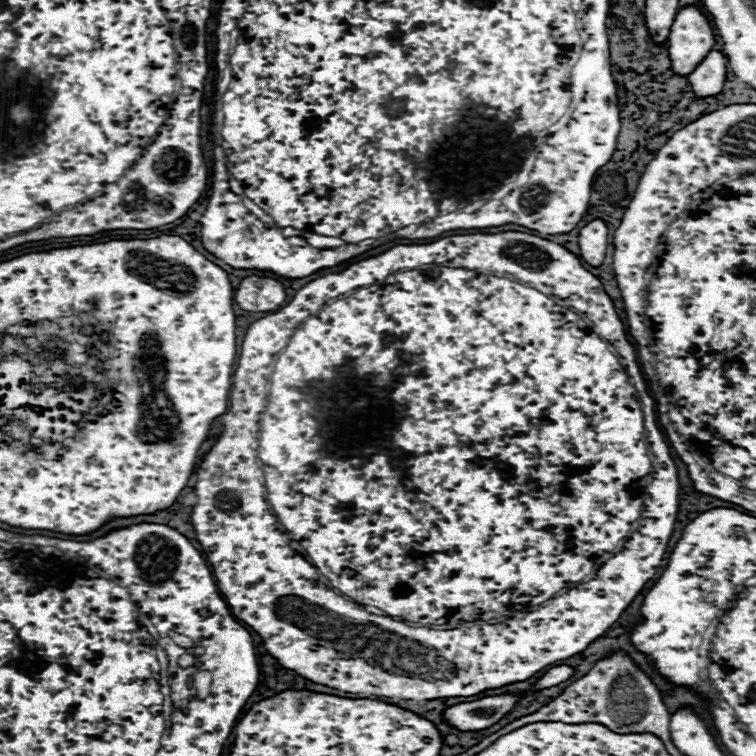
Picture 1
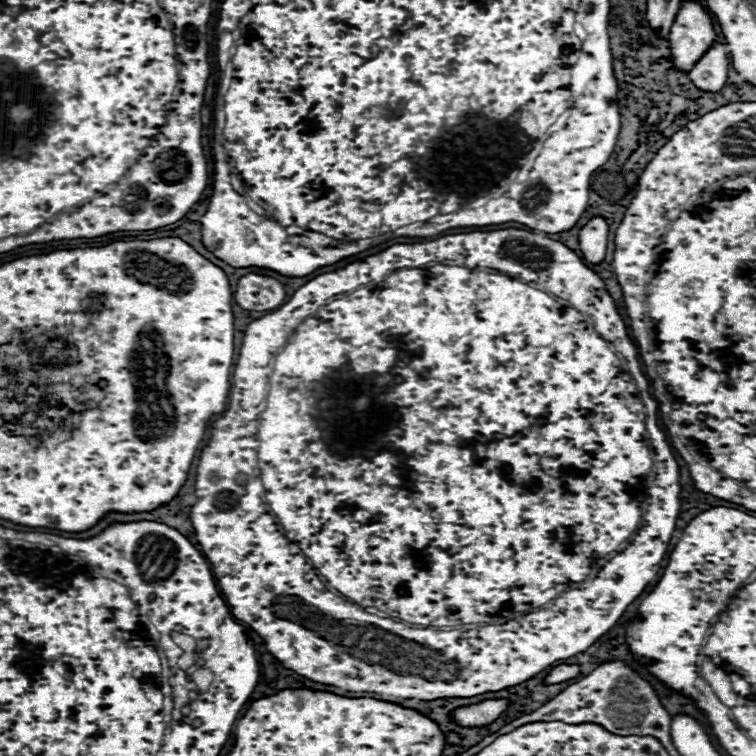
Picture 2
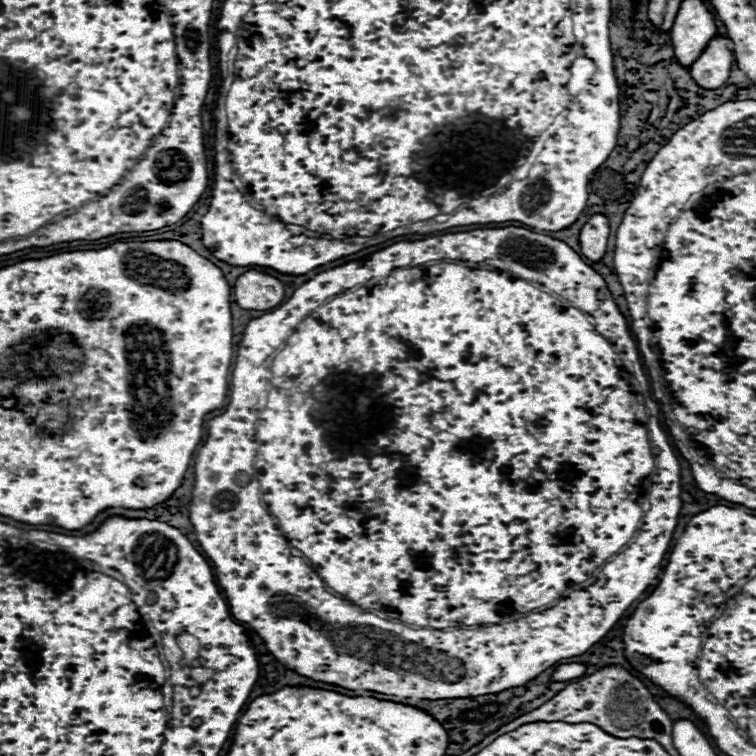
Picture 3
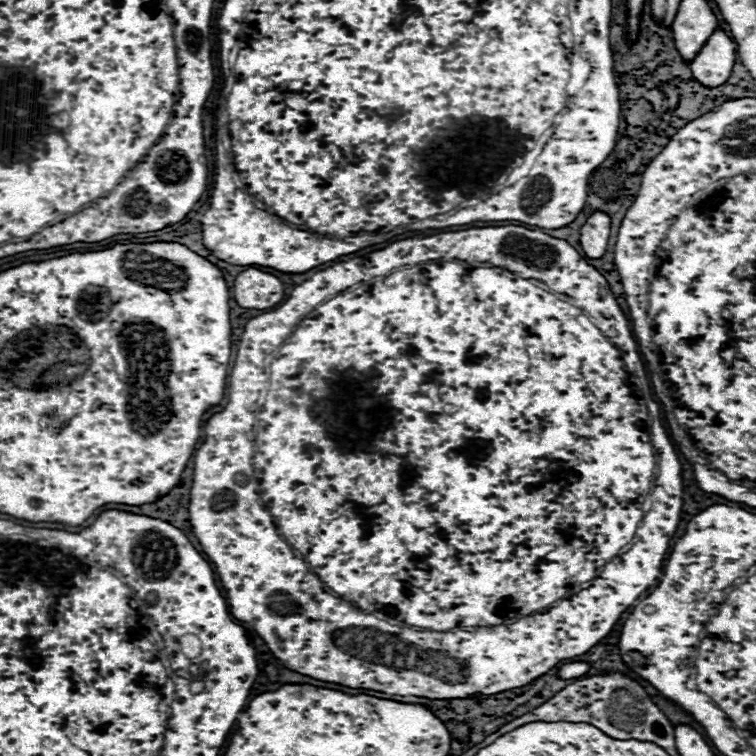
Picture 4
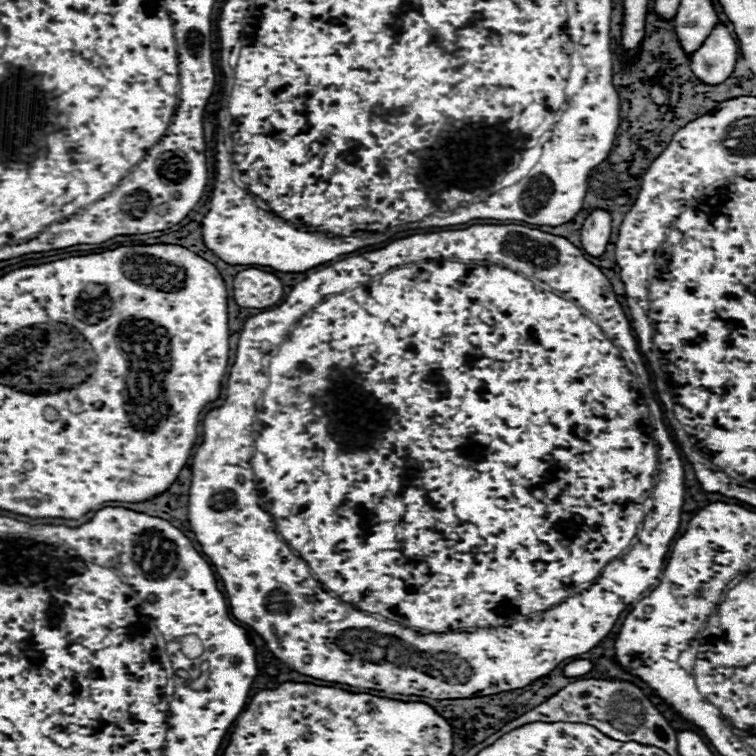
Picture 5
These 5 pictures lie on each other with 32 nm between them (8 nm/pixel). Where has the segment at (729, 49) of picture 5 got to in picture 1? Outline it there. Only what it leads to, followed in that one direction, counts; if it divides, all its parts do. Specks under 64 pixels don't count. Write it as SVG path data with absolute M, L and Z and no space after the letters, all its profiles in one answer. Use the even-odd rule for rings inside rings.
M718 48L718 50L712 50L702 60L702 64L698 64L698 68L688 76L688 80L698 98L716 96L724 88L726 72L728 72L726 58L722 56L722 50Z

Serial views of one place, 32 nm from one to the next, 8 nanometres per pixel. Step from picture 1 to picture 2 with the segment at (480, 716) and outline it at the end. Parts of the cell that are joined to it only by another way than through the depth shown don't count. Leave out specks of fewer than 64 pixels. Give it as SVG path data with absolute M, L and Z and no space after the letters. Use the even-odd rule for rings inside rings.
M490 698L470 706L458 706L454 712L450 712L450 718L462 728L468 728L468 726L482 728L498 720L500 714L510 708L510 704L512 702L508 698Z

